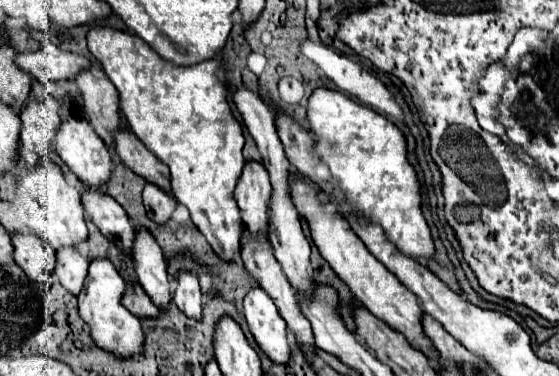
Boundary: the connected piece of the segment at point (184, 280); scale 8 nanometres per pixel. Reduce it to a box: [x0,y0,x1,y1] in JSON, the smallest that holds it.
[173,270,203,320]

